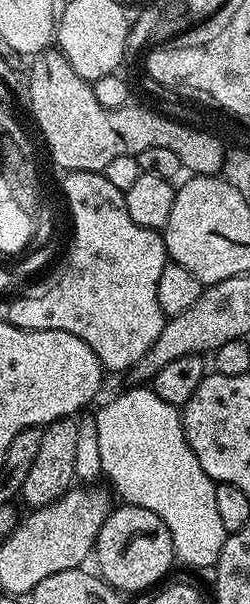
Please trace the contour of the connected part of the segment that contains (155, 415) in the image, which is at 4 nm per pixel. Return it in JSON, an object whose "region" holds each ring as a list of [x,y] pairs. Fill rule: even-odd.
{"region":[[[131,386],[128,392],[111,400],[100,411],[94,413],[97,420],[98,449],[101,450],[102,475],[115,487],[122,503],[153,510],[171,535],[176,561],[187,568],[214,569],[219,561],[221,546],[228,537],[225,526],[221,526],[221,514],[217,510],[216,481],[201,470],[197,454],[189,446],[183,433],[183,417],[180,409],[169,402],[161,402],[157,394],[147,386]]]}

